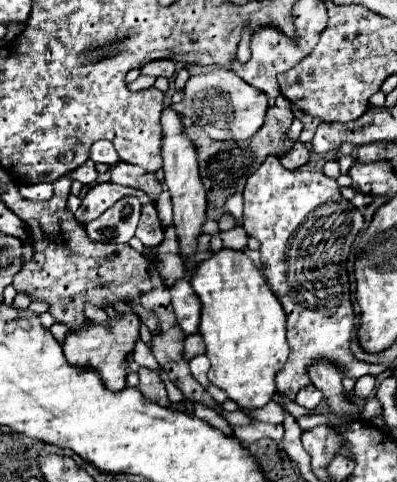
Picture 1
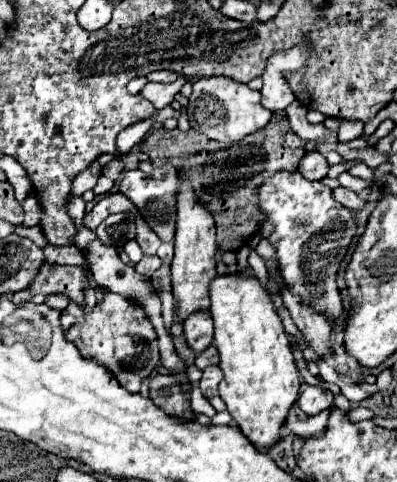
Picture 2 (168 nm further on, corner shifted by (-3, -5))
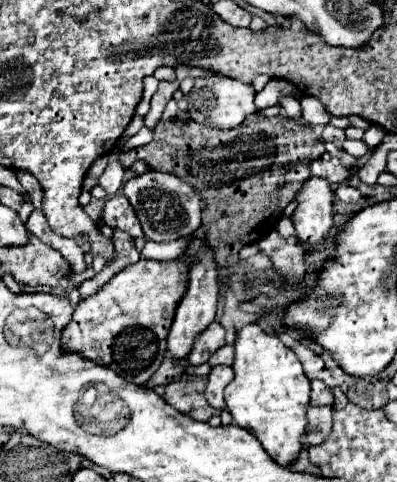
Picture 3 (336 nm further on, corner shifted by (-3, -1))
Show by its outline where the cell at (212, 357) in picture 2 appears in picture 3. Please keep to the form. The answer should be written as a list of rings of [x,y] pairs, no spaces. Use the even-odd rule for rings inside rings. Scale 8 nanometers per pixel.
[[[222,346],[218,352],[214,352],[214,356],[210,356],[208,364],[210,366],[218,366],[218,364],[224,364],[224,366],[232,366],[234,362],[234,350],[232,346]]]

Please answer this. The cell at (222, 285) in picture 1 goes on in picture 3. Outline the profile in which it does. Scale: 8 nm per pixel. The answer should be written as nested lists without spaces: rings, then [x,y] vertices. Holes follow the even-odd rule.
[[[248,324],[238,332],[234,350],[236,350],[236,360],[234,360],[232,368],[236,372],[236,378],[224,390],[226,408],[230,410],[236,426],[250,430],[260,440],[260,444],[272,456],[272,460],[276,464],[290,466],[302,450],[300,440],[306,434],[306,426],[308,426],[306,410],[308,410],[308,402],[310,402],[310,380],[304,376],[302,364],[296,358],[296,354],[292,350],[288,350],[280,342],[278,336],[262,332],[262,328],[258,324]]]

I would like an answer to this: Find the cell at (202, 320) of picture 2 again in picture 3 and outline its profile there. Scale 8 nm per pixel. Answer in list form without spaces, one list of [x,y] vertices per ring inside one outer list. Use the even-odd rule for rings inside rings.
[[[214,322],[212,326],[208,326],[194,342],[194,348],[188,356],[188,362],[192,366],[200,366],[204,362],[208,362],[208,358],[218,350],[222,348],[226,342],[224,342],[224,328],[222,324]]]

